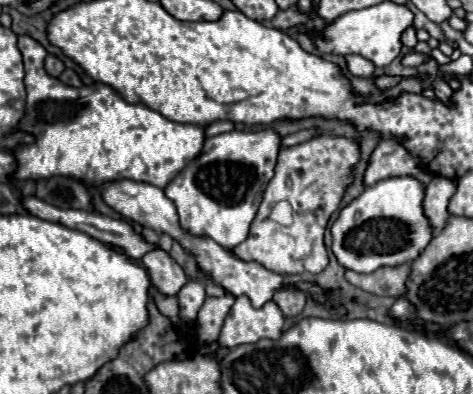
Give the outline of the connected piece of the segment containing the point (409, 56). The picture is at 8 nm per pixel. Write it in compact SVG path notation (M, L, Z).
M416 49L408 51L406 55L402 55L402 63L404 63L406 67L418 67L418 65L422 65L422 63L430 61L430 59L432 59L430 55L424 55L424 53L418 53Z

